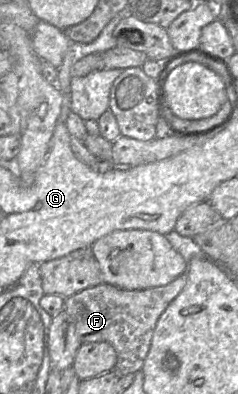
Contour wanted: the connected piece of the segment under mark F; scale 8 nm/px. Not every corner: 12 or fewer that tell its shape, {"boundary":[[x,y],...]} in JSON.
{"boundary":[[102,283],[65,299],[82,344],[107,342],[141,371],[159,317],[186,283]]}

